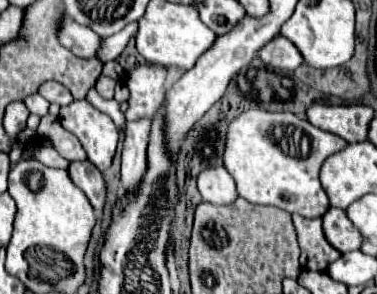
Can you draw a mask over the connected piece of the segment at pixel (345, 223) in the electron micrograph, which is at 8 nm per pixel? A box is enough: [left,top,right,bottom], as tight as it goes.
[322,207,360,253]

